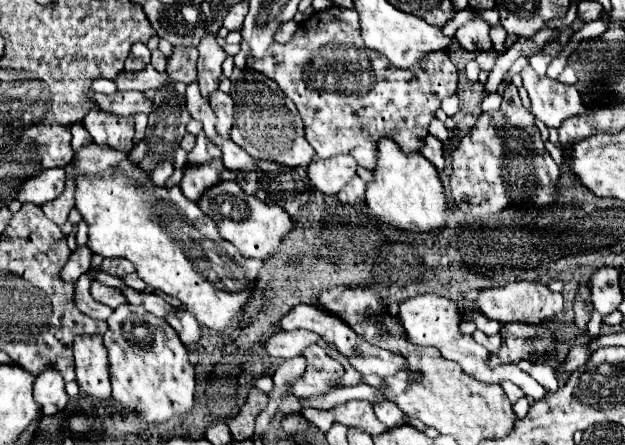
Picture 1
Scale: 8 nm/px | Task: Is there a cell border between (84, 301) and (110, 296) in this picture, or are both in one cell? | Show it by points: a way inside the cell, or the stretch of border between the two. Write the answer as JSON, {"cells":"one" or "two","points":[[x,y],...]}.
{"cells":"two","points":[[91,280],[89,286],[91,296],[97,302],[100,302],[101,304],[106,304],[107,306],[110,306],[113,310]]}

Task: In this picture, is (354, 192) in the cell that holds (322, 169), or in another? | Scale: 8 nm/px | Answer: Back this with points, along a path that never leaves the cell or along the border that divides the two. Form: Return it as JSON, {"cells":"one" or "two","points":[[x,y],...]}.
{"cells":"two","points":[[337,195],[338,192],[340,192],[340,190],[343,190],[352,181],[352,178],[354,178],[354,176],[357,175]]}

